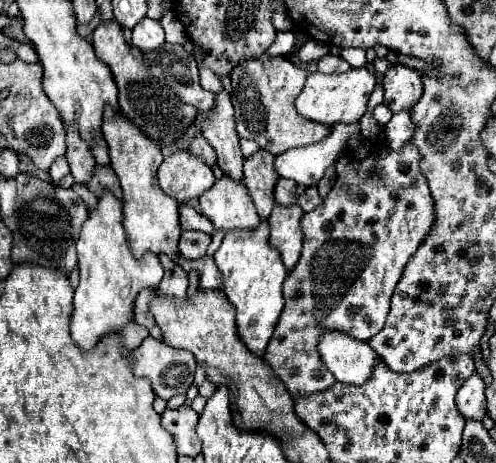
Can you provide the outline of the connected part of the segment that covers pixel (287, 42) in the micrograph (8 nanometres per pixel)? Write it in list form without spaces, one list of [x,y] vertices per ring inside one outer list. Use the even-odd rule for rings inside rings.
[[[280,30],[276,34],[276,40],[272,42],[272,46],[270,46],[270,50],[266,54],[270,54],[270,56],[284,56],[284,54],[288,54],[292,50],[294,44],[295,36],[292,34],[292,30],[288,30],[288,32]]]

